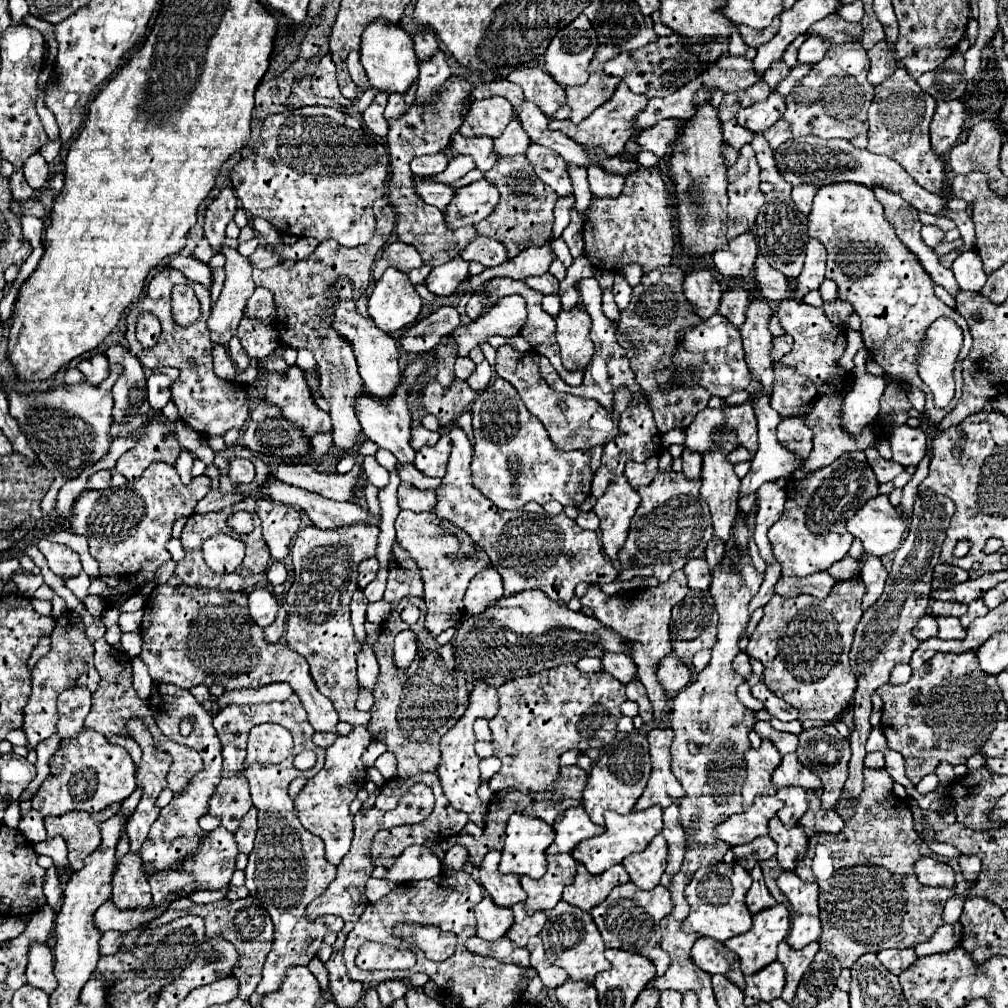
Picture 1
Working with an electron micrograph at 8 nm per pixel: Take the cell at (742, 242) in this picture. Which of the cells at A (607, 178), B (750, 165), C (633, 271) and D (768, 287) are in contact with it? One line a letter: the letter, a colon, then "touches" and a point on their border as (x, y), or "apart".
A: apart
B: touches (740, 233)
C: apart
D: touches (753, 262)

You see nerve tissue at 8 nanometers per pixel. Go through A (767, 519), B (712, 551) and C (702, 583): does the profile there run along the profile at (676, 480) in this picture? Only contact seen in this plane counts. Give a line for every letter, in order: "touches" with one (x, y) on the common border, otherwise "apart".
A: apart
B: touches (705, 548)
C: touches (692, 558)

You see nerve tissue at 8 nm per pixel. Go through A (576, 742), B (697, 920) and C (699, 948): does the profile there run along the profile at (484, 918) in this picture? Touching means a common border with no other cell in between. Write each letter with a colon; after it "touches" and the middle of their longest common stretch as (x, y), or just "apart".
A: apart
B: apart
C: apart

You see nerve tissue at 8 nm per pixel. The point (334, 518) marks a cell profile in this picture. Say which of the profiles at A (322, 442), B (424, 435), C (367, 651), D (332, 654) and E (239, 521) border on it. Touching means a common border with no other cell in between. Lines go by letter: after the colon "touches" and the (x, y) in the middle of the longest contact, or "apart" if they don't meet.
A: apart
B: apart
C: apart
D: touches (344, 525)
E: apart

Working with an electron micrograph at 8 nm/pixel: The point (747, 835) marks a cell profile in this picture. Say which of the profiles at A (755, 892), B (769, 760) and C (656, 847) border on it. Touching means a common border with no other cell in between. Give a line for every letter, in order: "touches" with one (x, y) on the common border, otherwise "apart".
A: apart
B: touches (758, 797)
C: apart

